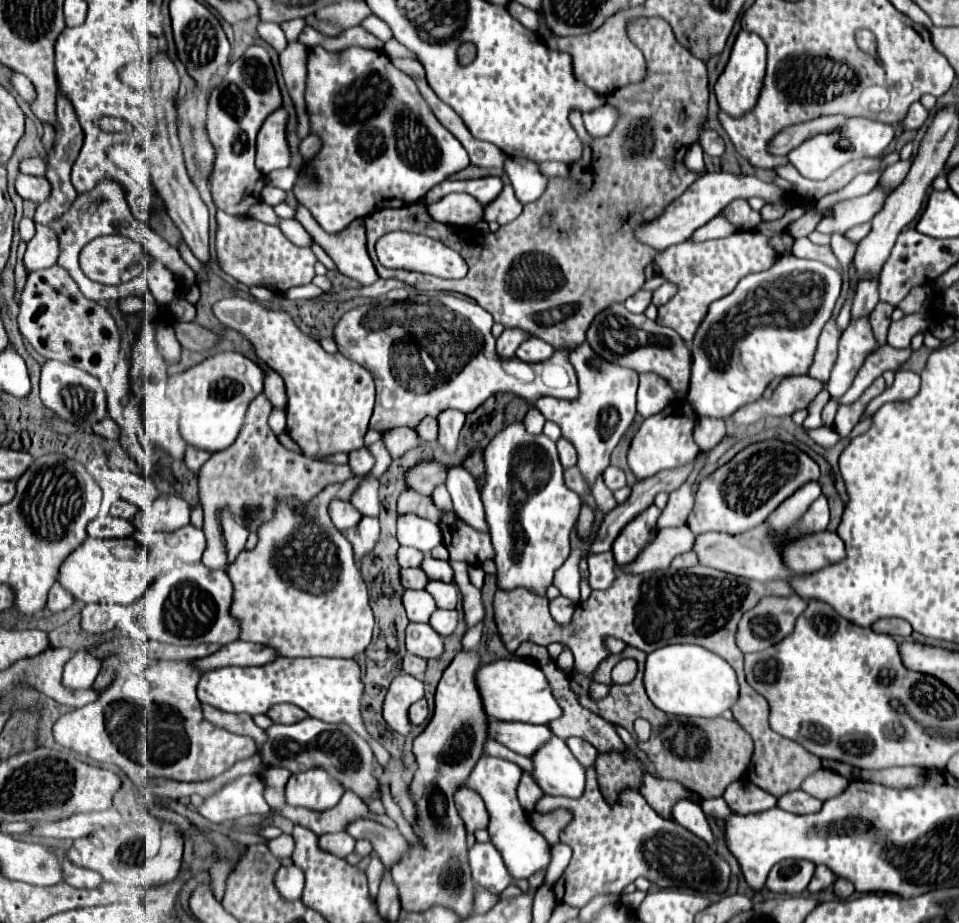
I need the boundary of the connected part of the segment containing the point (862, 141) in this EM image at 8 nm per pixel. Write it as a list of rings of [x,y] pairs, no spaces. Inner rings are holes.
[[[853,116],[853,118],[847,118],[833,132],[825,132],[825,134],[817,134],[813,138],[807,138],[801,146],[791,150],[791,154],[787,154],[787,158],[791,156],[791,164],[805,178],[825,180],[833,170],[837,170],[839,166],[843,166],[851,160],[867,158],[867,156],[881,156],[885,152],[885,148],[889,146],[889,142],[893,140],[893,136],[895,136],[893,126],[883,124],[883,122],[875,122],[869,118],[861,118],[861,116]]]

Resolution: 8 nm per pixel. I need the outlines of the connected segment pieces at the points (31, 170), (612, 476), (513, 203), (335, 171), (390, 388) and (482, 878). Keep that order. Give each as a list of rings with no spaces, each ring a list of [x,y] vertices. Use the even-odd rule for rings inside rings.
[[[25,158],[23,162],[19,162],[19,172],[33,174],[33,176],[43,176],[45,174],[45,160],[41,160],[41,158]]]
[[[609,466],[605,472],[603,472],[603,478],[605,478],[605,484],[609,490],[619,490],[625,486],[625,474],[621,468],[615,468],[615,466]]]
[[[505,184],[499,198],[495,198],[493,202],[489,202],[489,206],[485,206],[485,220],[491,222],[499,222],[499,224],[505,224],[505,222],[511,222],[519,216],[519,202],[513,194],[513,188],[511,184]]]
[[[313,46],[307,56],[305,106],[311,122],[311,134],[321,138],[321,150],[299,174],[293,194],[299,204],[311,210],[313,218],[327,232],[341,232],[355,218],[377,210],[401,208],[419,202],[431,186],[469,166],[469,156],[461,142],[443,128],[415,88],[415,82],[405,72],[397,70],[383,50],[351,48],[343,54],[329,54],[323,46]]]
[[[421,292],[417,296],[409,296],[407,302],[389,302],[377,300],[363,306],[355,306],[347,310],[341,320],[335,324],[335,342],[339,352],[361,364],[363,368],[371,370],[377,386],[377,402],[371,416],[371,428],[373,430],[389,430],[397,426],[409,426],[415,428],[421,418],[433,416],[437,418],[439,412],[447,408],[457,408],[461,412],[473,412],[477,406],[481,406],[487,398],[509,392],[519,398],[525,398],[527,402],[535,402],[541,396],[555,396],[565,400],[575,400],[579,394],[577,388],[577,374],[575,368],[569,362],[569,354],[565,350],[555,350],[553,358],[545,362],[525,364],[519,358],[499,358],[495,350],[495,336],[491,334],[493,318],[487,310],[483,310],[473,300],[463,300],[453,294],[439,294],[439,292]],[[399,322],[415,324],[415,330],[411,326],[411,332],[401,326]],[[425,326],[435,326],[435,332],[425,330]],[[455,364],[465,364],[455,374]]]
[[[475,842],[469,850],[469,864],[473,870],[473,880],[487,890],[493,890],[493,894],[501,894],[509,884],[517,884],[519,888],[525,886],[525,882],[513,882],[501,854],[491,842]]]

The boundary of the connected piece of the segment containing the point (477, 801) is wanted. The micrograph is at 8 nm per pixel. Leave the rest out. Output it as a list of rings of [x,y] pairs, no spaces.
[[[459,786],[457,794],[455,794],[455,806],[457,806],[459,816],[463,818],[469,834],[473,834],[479,828],[487,828],[489,814],[483,804],[483,798],[475,790],[469,790],[467,786]]]

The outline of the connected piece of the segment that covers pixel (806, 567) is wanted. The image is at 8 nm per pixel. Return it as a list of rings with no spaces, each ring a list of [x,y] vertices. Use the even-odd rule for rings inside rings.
[[[835,532],[787,538],[785,566],[791,574],[811,574],[845,558],[843,540]]]

